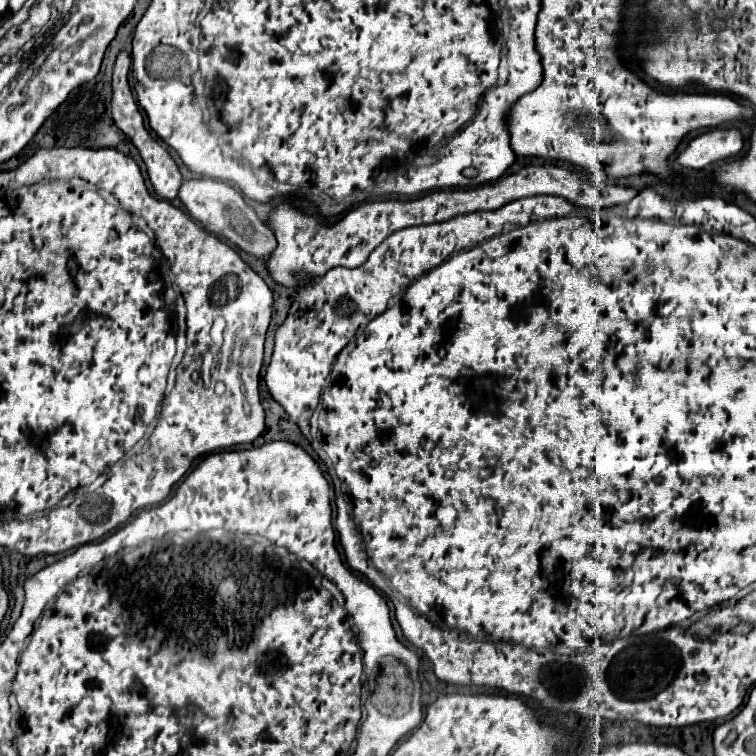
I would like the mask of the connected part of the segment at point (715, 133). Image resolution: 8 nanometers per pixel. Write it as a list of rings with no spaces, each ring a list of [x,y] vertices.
[[[707,130],[687,142],[677,162],[685,168],[703,170],[715,162],[729,160],[743,150],[743,134],[739,130]]]

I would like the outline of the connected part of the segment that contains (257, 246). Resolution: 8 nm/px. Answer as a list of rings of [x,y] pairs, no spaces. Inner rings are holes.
[[[213,178],[183,180],[183,184],[179,188],[179,200],[185,204],[191,218],[201,222],[211,234],[215,234],[219,238],[227,238],[229,242],[233,242],[235,246],[239,246],[241,250],[245,250],[257,258],[265,258],[273,252],[273,248],[277,244],[273,232],[257,218],[255,210],[245,204],[243,196],[233,186],[213,180]]]

